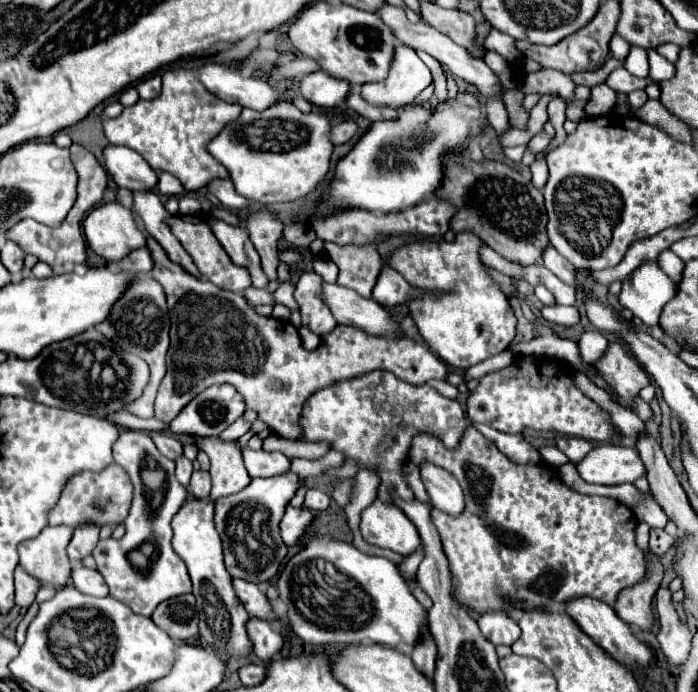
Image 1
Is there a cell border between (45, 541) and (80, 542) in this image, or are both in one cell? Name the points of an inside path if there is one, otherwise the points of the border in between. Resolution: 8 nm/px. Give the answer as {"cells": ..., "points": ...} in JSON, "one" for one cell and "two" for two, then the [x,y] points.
{"cells":"two","points":[[73,565],[72,562],[70,562],[69,556],[67,555],[66,548],[68,547],[68,544],[71,542],[71,537],[73,536],[74,530]]}

